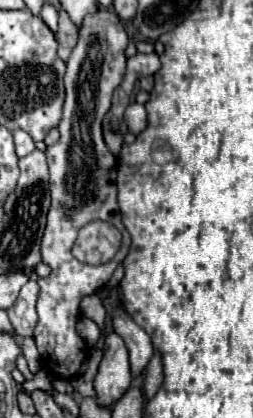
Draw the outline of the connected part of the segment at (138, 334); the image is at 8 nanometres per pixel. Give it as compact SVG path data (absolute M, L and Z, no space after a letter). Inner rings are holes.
M119 306L113 310L111 314L111 322L113 322L113 330L125 340L125 346L129 350L129 364L131 364L131 372L135 376L139 376L145 366L151 360L153 354L153 346L151 346L151 338L145 334L143 328L139 328L129 314Z

